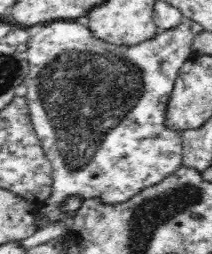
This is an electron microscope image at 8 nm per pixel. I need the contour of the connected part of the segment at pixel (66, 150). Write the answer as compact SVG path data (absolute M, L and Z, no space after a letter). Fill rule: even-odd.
M63 20L49 22L49 25L41 27L39 33L29 36L26 41L26 57L28 58L28 74L24 79L27 86L25 97L28 101L30 118L34 125L34 130L39 136L40 143L43 146L45 157L52 165L52 193L45 203L37 208L37 217L42 219L42 225L37 229L43 229L52 223L71 221L71 214L63 212L63 203L69 197L81 197L82 201L99 199L102 203L117 205L129 201L139 191L150 186L156 186L165 177L170 176L182 164L182 132L175 131L166 126L166 109L175 85L175 80L181 71L181 67L193 54L192 45L195 34L191 30L189 21L183 21L173 29L162 30L149 41L143 41L138 45L115 45L101 41L93 35L93 32L86 25L77 24L73 20Z

